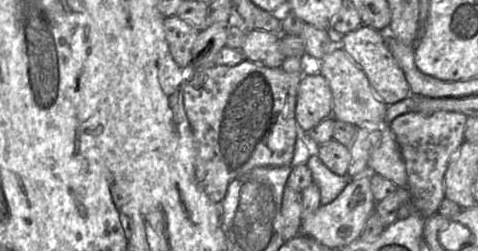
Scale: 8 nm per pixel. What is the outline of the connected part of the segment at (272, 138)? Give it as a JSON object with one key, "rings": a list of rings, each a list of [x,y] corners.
{"rings":[[[243,59],[234,66],[213,65],[188,71],[183,105],[196,142],[195,176],[198,185],[214,203],[222,201],[229,184],[255,167],[282,167],[292,162],[300,133],[296,118],[296,97],[304,73],[287,73]]]}

